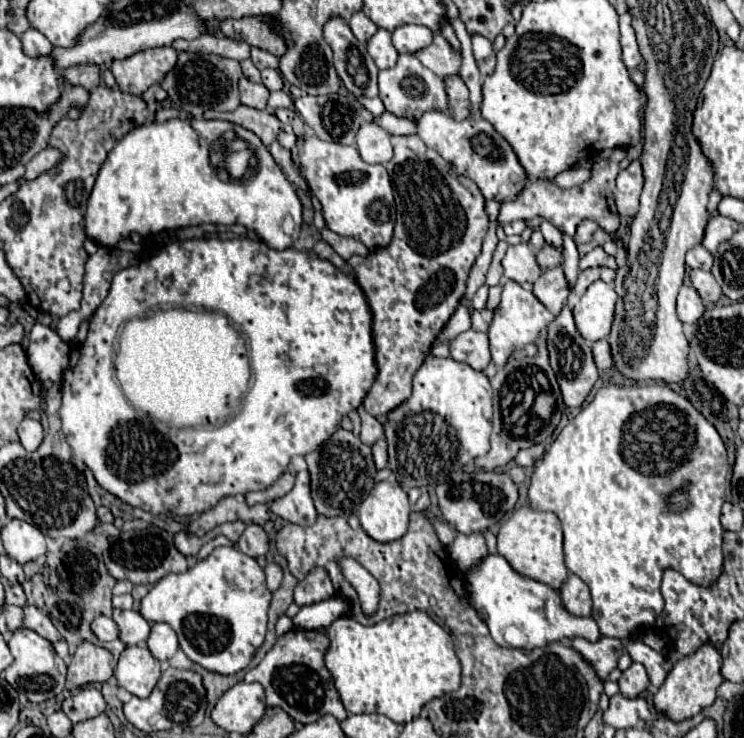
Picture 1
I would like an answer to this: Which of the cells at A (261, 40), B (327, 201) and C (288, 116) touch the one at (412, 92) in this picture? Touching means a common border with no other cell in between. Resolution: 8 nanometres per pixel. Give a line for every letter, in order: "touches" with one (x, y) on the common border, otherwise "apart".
A: apart
B: apart
C: apart

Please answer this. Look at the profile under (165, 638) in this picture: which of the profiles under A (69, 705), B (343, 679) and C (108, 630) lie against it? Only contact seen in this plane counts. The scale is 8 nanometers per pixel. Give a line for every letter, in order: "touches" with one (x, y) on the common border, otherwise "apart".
A: apart
B: apart
C: apart

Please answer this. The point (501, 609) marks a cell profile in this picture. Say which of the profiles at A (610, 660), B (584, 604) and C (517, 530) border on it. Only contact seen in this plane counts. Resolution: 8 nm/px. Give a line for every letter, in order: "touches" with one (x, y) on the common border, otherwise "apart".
A: touches (585, 638)
B: touches (568, 611)
C: touches (525, 576)

